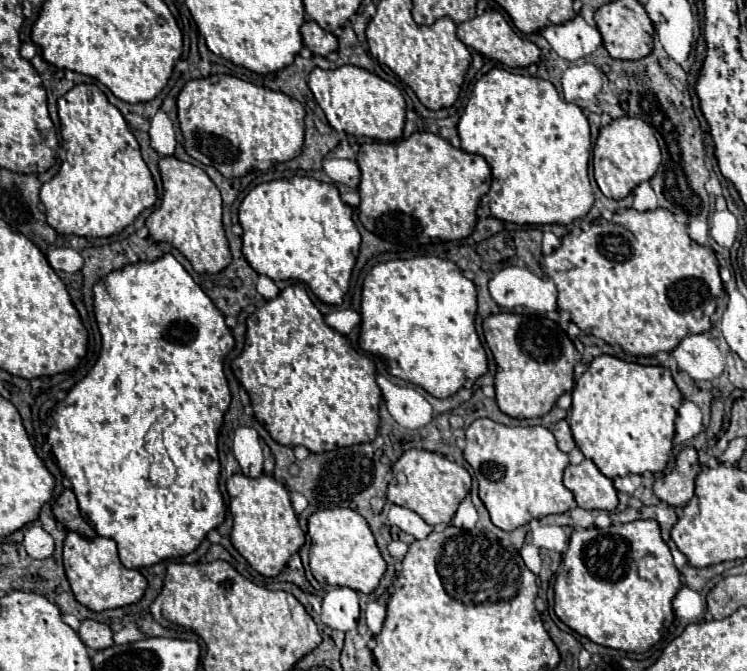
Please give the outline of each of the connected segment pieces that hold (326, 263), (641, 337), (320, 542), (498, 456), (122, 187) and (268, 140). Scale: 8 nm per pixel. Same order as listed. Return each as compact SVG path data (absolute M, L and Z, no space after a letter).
M296 175L291 179L277 179L271 180L271 182L265 182L265 184L259 184L255 186L241 202L239 206L239 222L243 226L243 254L247 258L247 262L251 264L251 268L257 272L257 274L265 274L269 276L271 280L299 280L303 284L307 284L311 288L311 292L325 304L341 304L343 302L343 296L347 294L349 290L349 280L351 280L351 272L353 272L353 266L355 266L355 260L357 260L357 254L359 254L359 246L361 246L361 234L353 222L353 210L351 206L347 206L341 198L339 198L339 190L335 184L325 184L325 182L319 182L315 178L309 178L309 176Z
M629 208L613 214L613 220L595 220L593 226L581 234L565 234L561 246L543 258L543 272L559 290L559 310L569 312L571 320L585 334L593 334L611 346L621 346L633 356L671 352L685 336L707 332L717 308L717 298L723 294L715 252L693 242L687 234L687 224L677 222L665 208L647 212Z
M331 508L315 512L309 518L309 536L311 572L319 584L347 586L363 594L371 594L379 586L379 580L387 570L387 562L383 560L375 536L361 514L351 508Z
M479 418L467 428L465 442L463 456L475 470L479 496L497 528L515 530L533 518L565 514L577 506L573 492L563 484L569 456L557 448L557 440L549 428L509 428L489 418Z
M77 84L65 96L59 98L59 118L61 118L61 138L65 150L65 162L61 164L55 178L41 186L39 198L45 206L45 216L51 228L59 234L93 236L107 238L119 234L129 226L145 208L153 206L157 200L157 190L147 164L141 158L141 148L133 132L129 130L123 114L109 104L107 96L95 84Z
M213 74L199 80L189 80L177 98L177 108L187 154L205 166L217 168L227 178L241 178L251 170L267 170L277 162L287 162L301 154L305 108L301 102L283 92L259 88L229 74Z

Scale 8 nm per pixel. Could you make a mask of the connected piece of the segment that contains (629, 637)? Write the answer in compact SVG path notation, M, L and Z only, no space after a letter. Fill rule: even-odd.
M657 520L613 524L607 530L573 530L569 538L569 548L563 556L563 564L555 580L555 614L571 630L593 640L595 644L625 652L647 652L673 624L675 614L671 602L679 590L681 574L673 564L669 546L661 538L661 528Z

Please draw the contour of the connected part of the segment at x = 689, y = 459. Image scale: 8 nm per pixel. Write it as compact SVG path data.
M687 446L675 458L675 468L669 476L655 480L653 492L659 500L667 502L669 506L685 506L693 496L695 478L701 472L695 448Z

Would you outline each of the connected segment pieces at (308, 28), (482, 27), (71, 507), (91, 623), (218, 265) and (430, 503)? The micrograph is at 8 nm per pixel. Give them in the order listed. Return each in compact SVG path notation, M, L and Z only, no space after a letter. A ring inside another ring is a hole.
M305 22L301 26L301 34L303 34L303 42L305 46L319 56L327 56L329 52L337 50L337 38L331 32L325 32L317 22Z
M489 10L485 14L481 14L481 16L475 16L473 20L461 22L457 26L457 38L463 44L467 44L469 48L475 48L483 56L493 58L493 60L497 60L497 62L501 62L501 64L505 64L509 68L527 68L529 64L537 64L539 56L541 56L539 48L531 40L519 36L511 28L511 24L505 20L505 16L501 12L497 12L497 10Z
M65 490L59 496L59 500L53 504L53 514L55 514L57 522L61 522L67 530L73 530L73 532L77 532L81 536L87 536L87 538L95 538L97 536L95 530L83 520L73 490Z
M83 620L81 628L79 628L79 636L93 650L103 650L103 648L113 646L111 628L107 624L101 624L95 620Z
M175 156L161 158L159 172L163 180L163 200L145 222L149 236L155 242L171 242L189 258L195 272L217 274L217 270L223 270L231 262L231 252L221 222L221 194L217 186L211 182L205 170Z
M407 450L393 464L393 474L393 480L387 486L389 502L417 512L429 526L449 524L461 498L471 490L471 476L463 466L427 450Z

